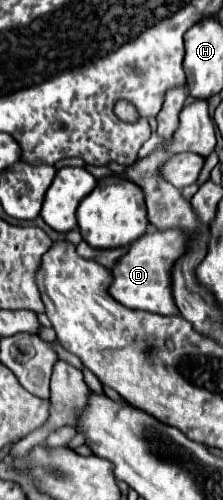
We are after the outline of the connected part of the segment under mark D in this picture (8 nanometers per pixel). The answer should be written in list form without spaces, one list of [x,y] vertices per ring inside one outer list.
[[[165,229],[165,231],[149,231],[141,239],[137,239],[129,253],[123,255],[113,267],[113,285],[109,293],[129,309],[141,309],[159,315],[177,315],[177,305],[173,301],[171,291],[171,269],[179,257],[187,253],[189,235],[181,229]]]

